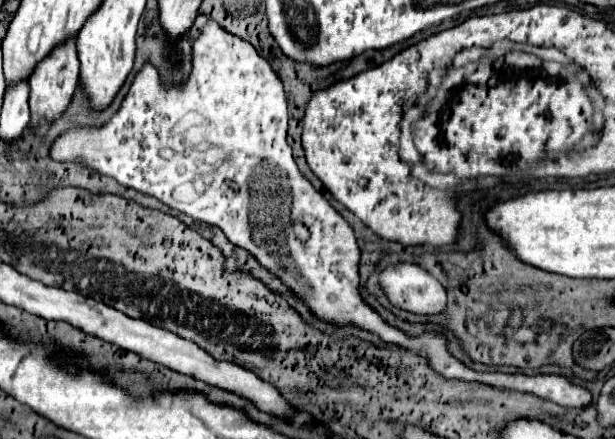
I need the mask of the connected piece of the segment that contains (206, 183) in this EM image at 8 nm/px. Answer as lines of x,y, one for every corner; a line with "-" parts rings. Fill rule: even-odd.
208,19
200,37
192,43
192,71
186,83
166,87
160,81
160,71
146,61
134,75
130,91
120,109
102,127
72,127
54,139
50,157
58,163
74,163
92,169
104,177
116,179
120,185
134,187
144,195
152,195
164,205
190,215
196,221
216,225
224,235
244,249
248,249
264,267
274,271
288,287
300,295
312,313
336,325
354,323
382,337
386,343
408,347
412,353
424,353
430,365
448,379
478,381
494,387
528,391
542,399
564,407
584,407
592,401
592,393
576,385
564,375
524,375
524,373
480,373
456,359
448,349
444,331
424,331
422,335
408,335
392,327
380,317
360,293
360,247
350,223
302,177
292,157
292,147
286,139
288,131
288,101
276,71
256,53
254,45
228,33
214,19

